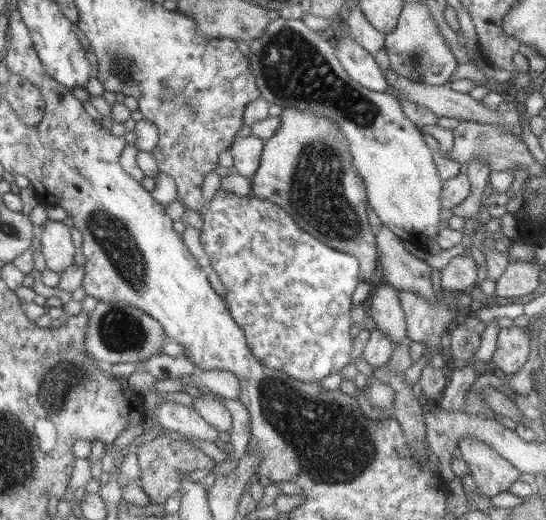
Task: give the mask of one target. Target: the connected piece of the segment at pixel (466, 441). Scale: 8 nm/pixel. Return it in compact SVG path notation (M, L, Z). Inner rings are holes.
M472 436L460 438L457 448L458 454L468 465L469 474L476 484L476 492L482 497L508 491L510 485L520 479L521 473L514 466Z

